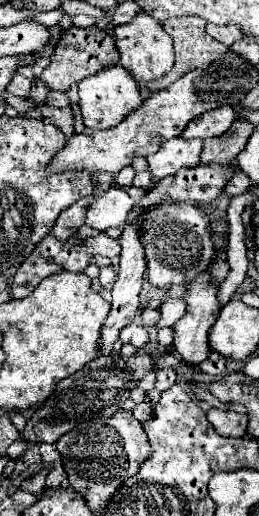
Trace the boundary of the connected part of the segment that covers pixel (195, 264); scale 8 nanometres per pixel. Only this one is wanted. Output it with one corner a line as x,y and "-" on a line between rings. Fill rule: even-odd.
160,202
156,208
144,214
140,220
144,228
140,230
140,242
146,254
146,276
154,286
186,284
196,274
206,270
214,258
214,246
210,244
208,214
188,202

